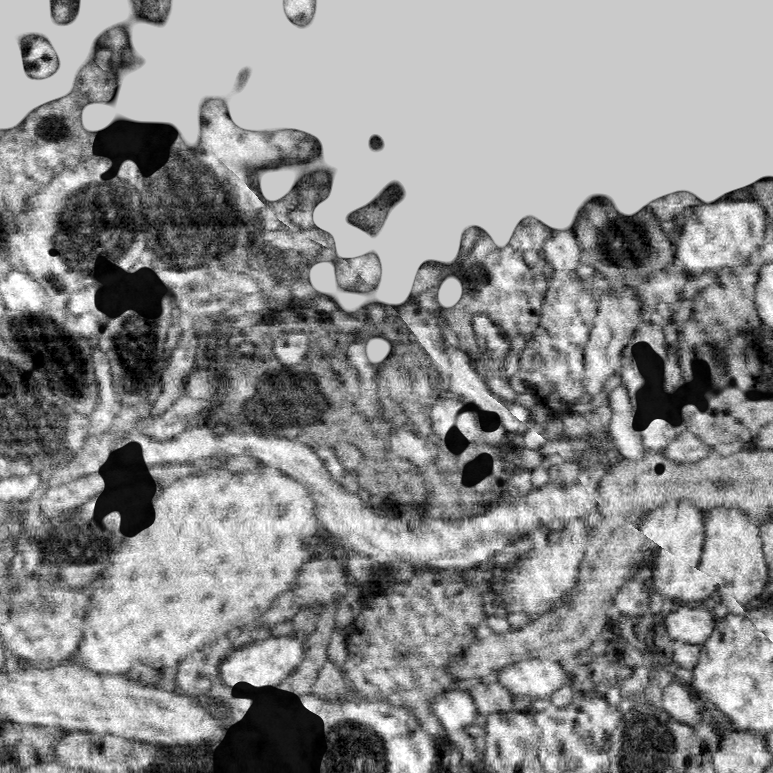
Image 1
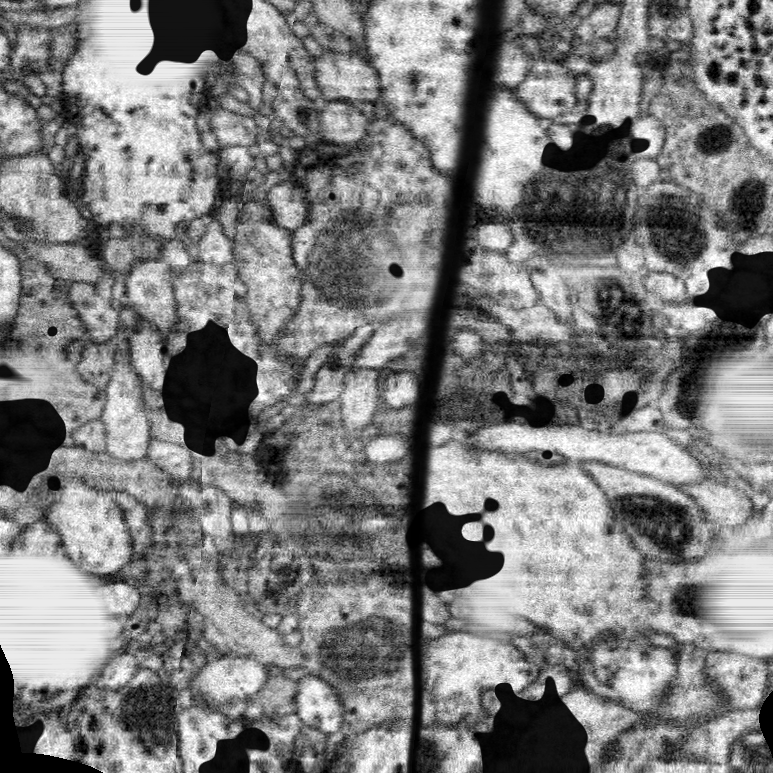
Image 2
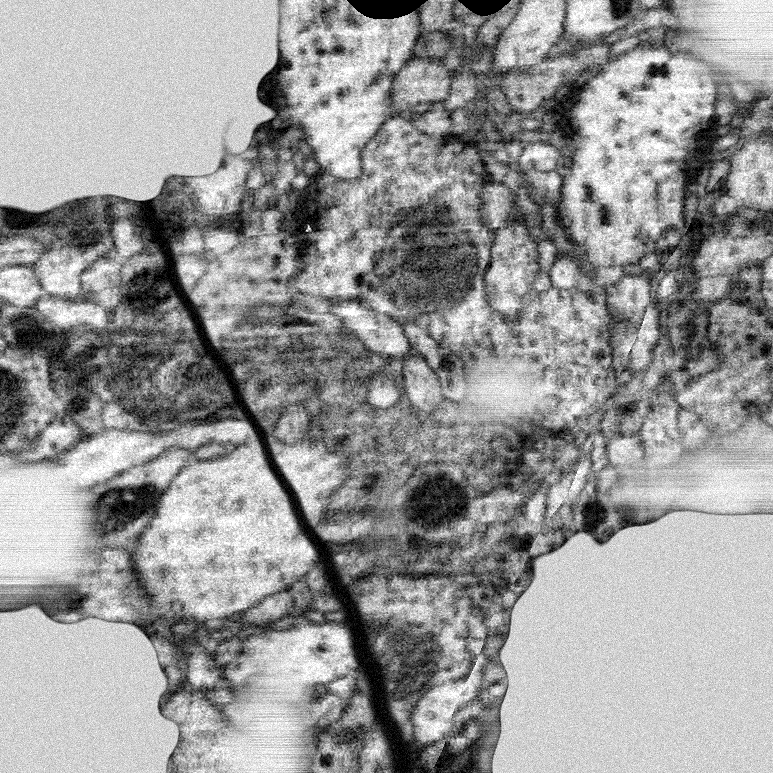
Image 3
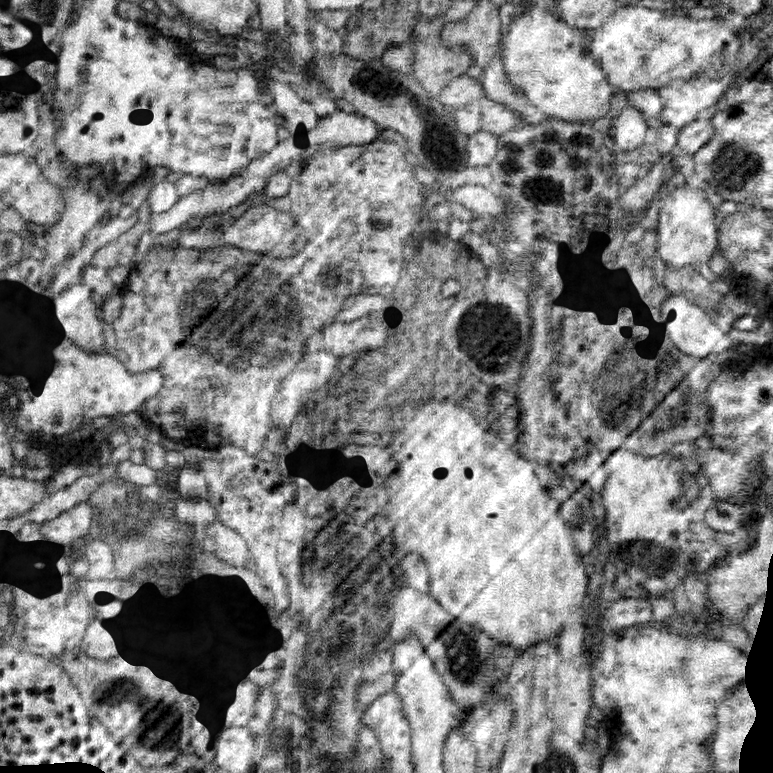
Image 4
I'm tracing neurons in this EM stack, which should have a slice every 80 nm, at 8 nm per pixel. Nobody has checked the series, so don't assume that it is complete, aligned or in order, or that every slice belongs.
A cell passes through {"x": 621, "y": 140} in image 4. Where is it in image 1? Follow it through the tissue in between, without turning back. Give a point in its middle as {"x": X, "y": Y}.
{"x": 691, "y": 624}

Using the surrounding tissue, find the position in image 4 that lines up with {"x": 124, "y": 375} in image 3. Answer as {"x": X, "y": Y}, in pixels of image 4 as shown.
{"x": 339, "y": 652}

